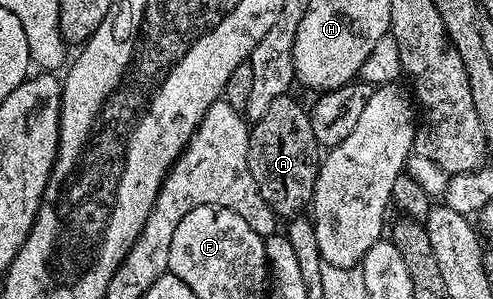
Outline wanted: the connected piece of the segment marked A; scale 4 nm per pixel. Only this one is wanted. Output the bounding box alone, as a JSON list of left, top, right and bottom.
[248,94,322,217]

